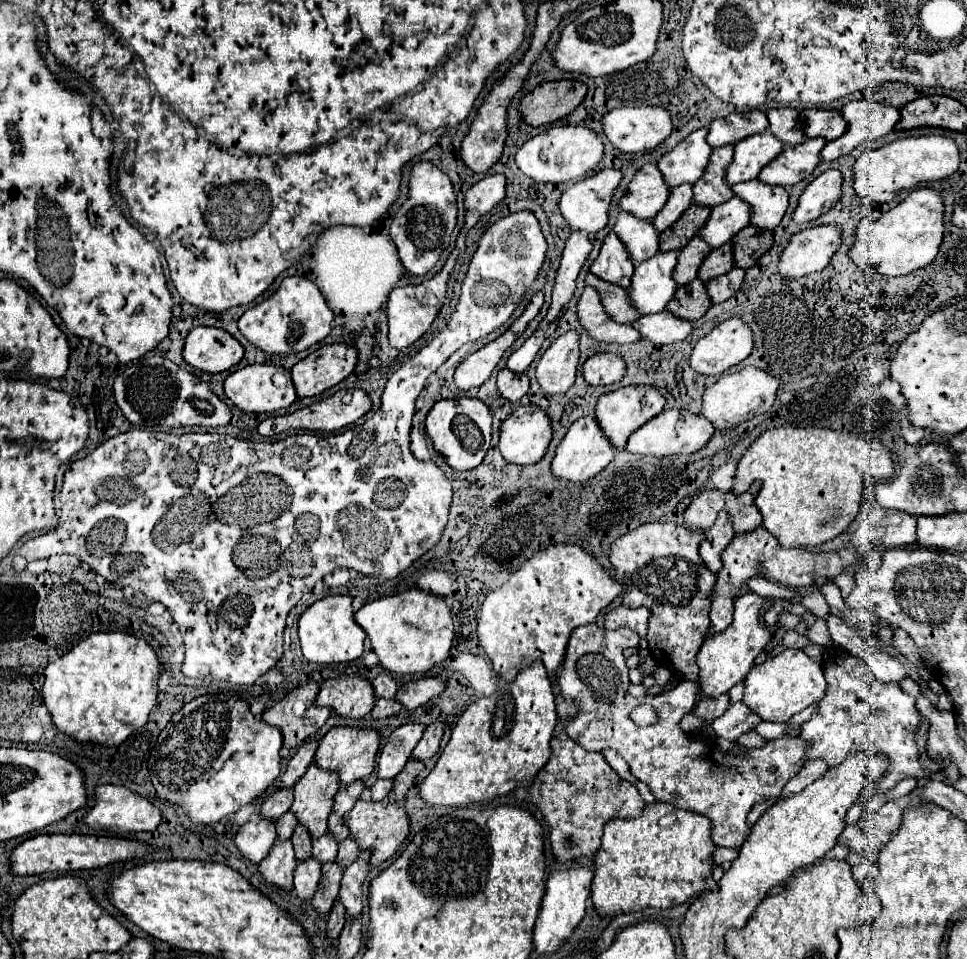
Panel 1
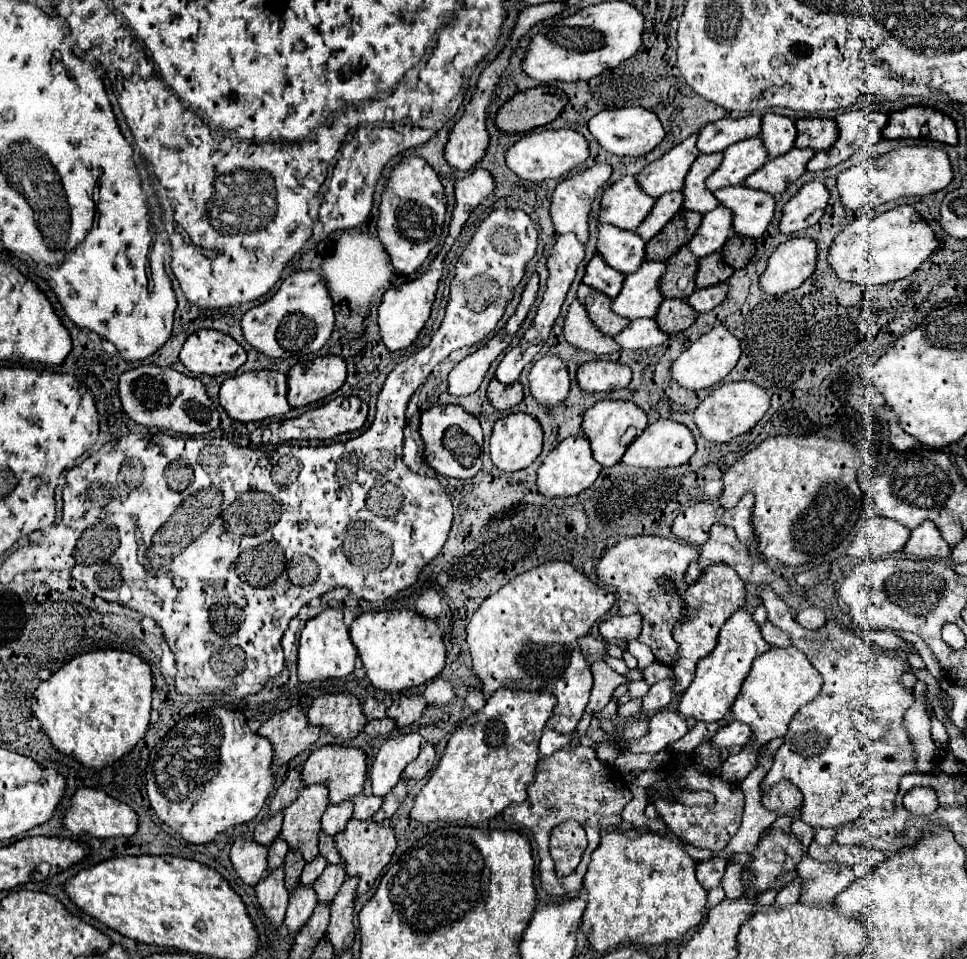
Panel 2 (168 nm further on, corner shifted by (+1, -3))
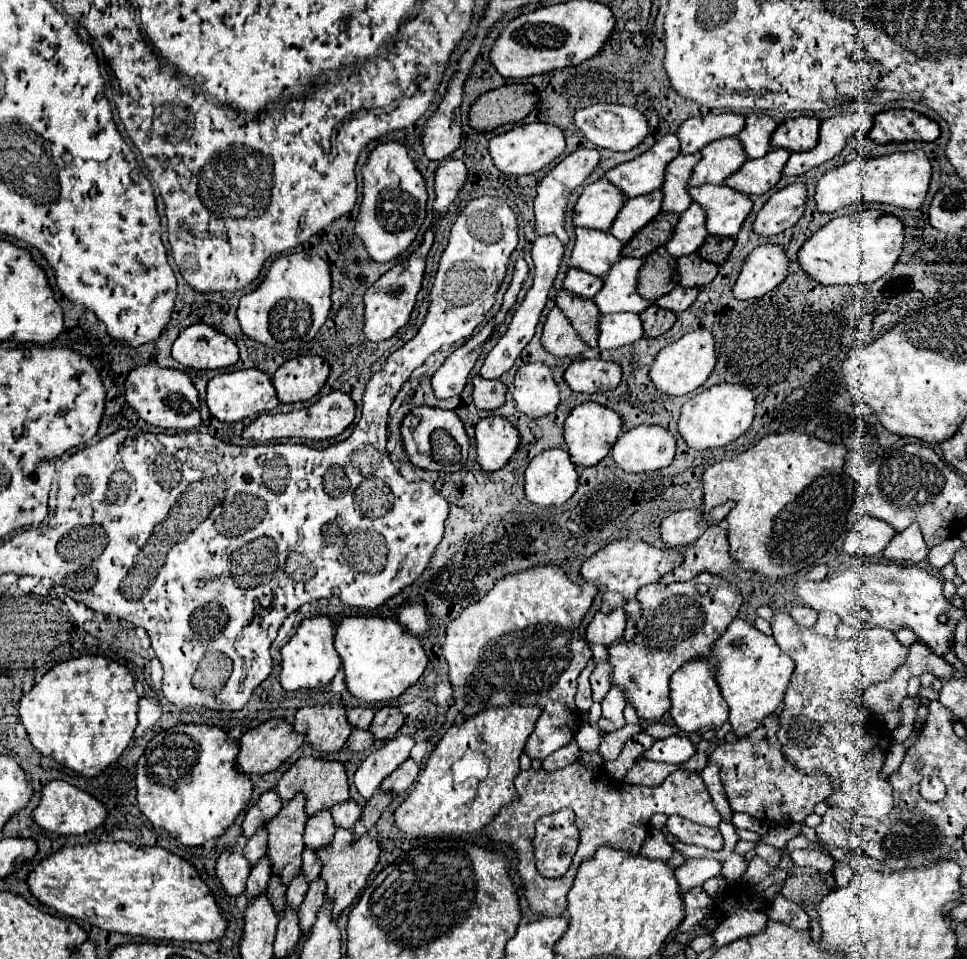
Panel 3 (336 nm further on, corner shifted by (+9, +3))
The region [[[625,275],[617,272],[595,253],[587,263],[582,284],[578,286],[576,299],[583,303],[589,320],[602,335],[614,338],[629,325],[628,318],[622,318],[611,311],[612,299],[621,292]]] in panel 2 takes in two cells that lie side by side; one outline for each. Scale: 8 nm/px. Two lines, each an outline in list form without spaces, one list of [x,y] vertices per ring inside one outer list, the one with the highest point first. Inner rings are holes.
[[[595,253],[587,263],[582,283],[614,299],[621,292],[624,278],[625,275],[611,268],[599,254]]]
[[[580,284],[576,293],[576,299],[583,303],[584,310],[589,315],[589,320],[602,335],[614,338],[623,328],[629,325],[628,318],[622,318],[611,311],[612,299],[605,296],[590,286]]]

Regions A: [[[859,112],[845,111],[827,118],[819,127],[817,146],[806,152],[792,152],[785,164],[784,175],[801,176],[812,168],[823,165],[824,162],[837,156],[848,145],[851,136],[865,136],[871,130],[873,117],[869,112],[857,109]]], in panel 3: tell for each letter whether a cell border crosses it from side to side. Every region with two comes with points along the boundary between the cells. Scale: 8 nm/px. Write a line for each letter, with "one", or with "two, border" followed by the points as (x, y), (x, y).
A: one

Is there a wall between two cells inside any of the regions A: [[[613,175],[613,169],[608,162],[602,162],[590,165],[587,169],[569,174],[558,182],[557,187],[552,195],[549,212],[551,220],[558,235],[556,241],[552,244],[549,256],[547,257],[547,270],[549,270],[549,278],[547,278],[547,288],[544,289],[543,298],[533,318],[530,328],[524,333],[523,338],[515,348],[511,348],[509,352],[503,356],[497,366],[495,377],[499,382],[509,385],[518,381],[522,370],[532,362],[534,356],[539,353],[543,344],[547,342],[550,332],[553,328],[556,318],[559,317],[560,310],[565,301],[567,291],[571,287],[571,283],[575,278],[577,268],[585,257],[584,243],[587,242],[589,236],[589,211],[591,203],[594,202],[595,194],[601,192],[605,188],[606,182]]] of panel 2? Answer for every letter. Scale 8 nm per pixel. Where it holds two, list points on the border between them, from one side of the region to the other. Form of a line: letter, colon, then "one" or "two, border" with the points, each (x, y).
A: two, border (558, 235), (571, 232), (583, 244)

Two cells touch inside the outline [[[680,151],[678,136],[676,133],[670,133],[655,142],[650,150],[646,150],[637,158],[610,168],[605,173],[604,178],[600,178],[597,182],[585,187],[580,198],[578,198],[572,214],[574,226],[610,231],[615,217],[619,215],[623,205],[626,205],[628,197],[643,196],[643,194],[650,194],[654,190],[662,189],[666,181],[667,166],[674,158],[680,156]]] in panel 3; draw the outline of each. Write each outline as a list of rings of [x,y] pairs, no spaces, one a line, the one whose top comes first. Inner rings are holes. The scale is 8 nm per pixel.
[[[676,133],[666,134],[637,158],[610,168],[605,177],[628,194],[628,197],[650,194],[662,189],[667,166],[680,156],[680,151]]]
[[[606,177],[600,178],[597,182],[593,182],[585,187],[580,198],[578,198],[572,214],[572,223],[575,227],[592,228],[608,232],[613,222],[615,222],[615,217],[619,215],[623,205],[626,205],[627,200],[628,194],[625,194],[615,183],[609,181]]]

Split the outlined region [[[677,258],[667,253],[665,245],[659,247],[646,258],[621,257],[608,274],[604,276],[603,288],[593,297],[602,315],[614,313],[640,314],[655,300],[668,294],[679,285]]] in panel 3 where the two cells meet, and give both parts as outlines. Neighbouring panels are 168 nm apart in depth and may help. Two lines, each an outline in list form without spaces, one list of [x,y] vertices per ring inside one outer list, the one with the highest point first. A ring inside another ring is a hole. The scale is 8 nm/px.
[[[665,245],[644,258],[639,271],[638,292],[646,300],[654,302],[679,285],[677,258],[667,253]]]
[[[621,257],[604,276],[603,288],[593,297],[602,315],[614,313],[640,314],[653,302],[638,292],[639,271],[643,258]]]

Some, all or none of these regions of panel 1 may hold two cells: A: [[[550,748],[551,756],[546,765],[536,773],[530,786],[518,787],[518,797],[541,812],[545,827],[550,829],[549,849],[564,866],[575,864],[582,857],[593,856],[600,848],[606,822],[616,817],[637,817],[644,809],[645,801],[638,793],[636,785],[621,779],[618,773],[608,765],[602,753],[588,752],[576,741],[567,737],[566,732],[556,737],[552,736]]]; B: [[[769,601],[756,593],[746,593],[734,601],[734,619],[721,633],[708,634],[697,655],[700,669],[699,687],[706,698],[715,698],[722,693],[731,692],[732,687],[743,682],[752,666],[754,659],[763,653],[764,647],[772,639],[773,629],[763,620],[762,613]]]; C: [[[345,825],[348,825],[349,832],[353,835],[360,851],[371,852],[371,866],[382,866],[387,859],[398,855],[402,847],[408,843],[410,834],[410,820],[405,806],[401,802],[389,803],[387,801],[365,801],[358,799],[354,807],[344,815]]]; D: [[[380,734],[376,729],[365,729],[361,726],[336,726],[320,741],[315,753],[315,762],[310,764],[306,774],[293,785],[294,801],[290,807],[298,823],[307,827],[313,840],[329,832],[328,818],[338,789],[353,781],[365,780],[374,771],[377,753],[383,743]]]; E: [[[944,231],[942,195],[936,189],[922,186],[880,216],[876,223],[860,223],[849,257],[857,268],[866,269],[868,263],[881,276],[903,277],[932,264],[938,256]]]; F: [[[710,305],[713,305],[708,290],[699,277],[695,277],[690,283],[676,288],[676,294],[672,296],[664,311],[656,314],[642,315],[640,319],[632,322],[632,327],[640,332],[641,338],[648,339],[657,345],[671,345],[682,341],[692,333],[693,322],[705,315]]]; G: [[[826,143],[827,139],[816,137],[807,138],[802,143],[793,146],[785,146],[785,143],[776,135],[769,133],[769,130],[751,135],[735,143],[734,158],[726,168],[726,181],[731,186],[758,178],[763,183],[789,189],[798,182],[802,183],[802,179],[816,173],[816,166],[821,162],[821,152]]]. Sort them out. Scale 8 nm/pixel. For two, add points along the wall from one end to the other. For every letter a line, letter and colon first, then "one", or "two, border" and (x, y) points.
A: one
B: one
C: one
D: two, border (314, 762), (321, 768), (333, 769), (341, 785)
E: one
F: two, border (666, 309), (679, 316), (692, 322)
G: two, border (785, 146), (761, 169), (757, 175), (758, 177)

